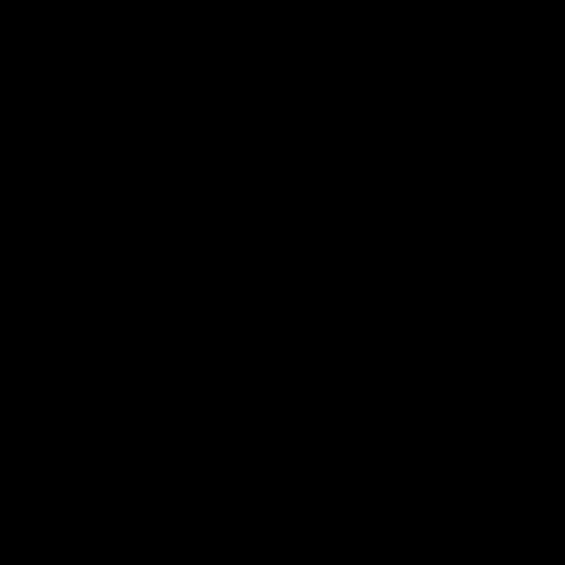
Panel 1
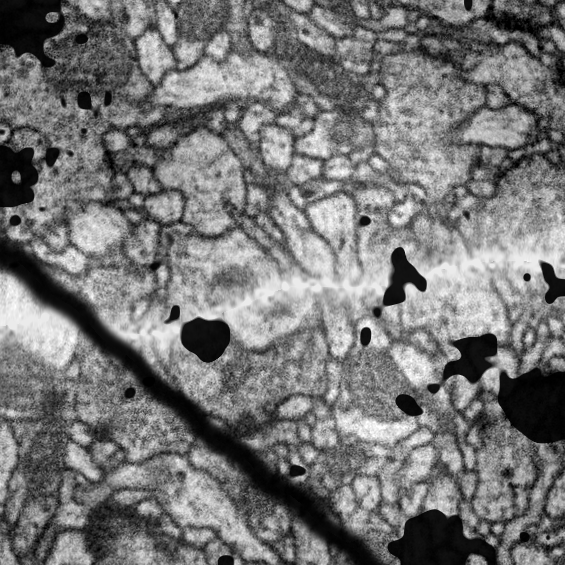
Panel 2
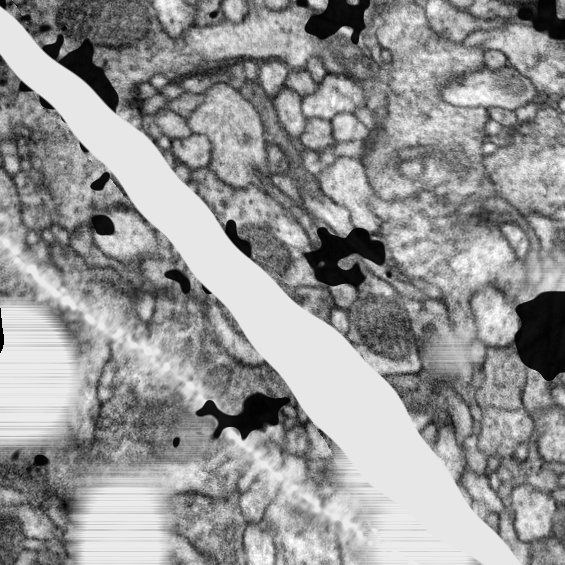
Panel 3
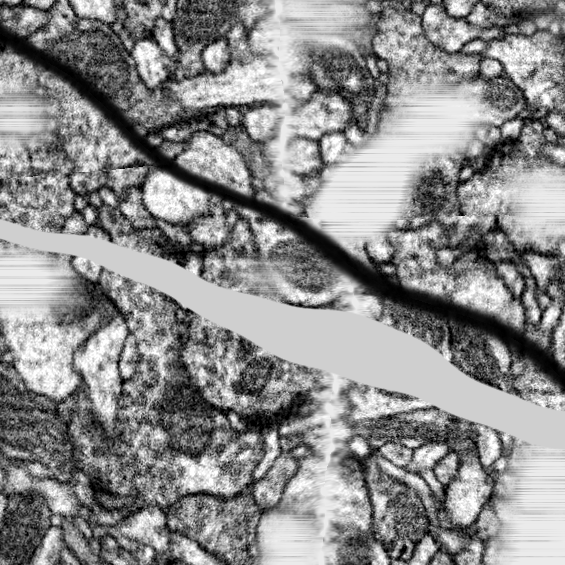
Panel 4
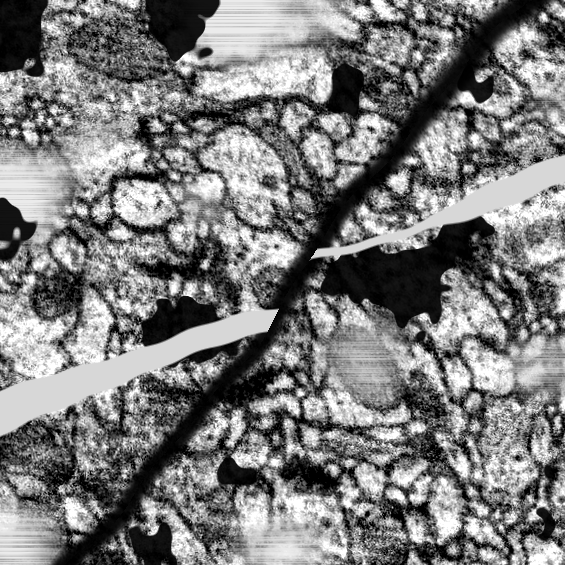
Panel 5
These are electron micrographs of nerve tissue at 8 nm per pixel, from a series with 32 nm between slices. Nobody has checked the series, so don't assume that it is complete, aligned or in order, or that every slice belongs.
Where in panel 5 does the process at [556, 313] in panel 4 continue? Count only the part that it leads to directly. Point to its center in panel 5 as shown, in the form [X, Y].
[538, 344]

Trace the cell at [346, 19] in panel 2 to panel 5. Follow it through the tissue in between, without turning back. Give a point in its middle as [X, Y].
[363, 13]

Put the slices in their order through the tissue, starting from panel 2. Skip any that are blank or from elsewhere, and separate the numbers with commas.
2, 5, 3, 4

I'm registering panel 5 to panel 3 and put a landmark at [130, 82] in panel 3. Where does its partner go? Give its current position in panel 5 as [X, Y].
[140, 116]

